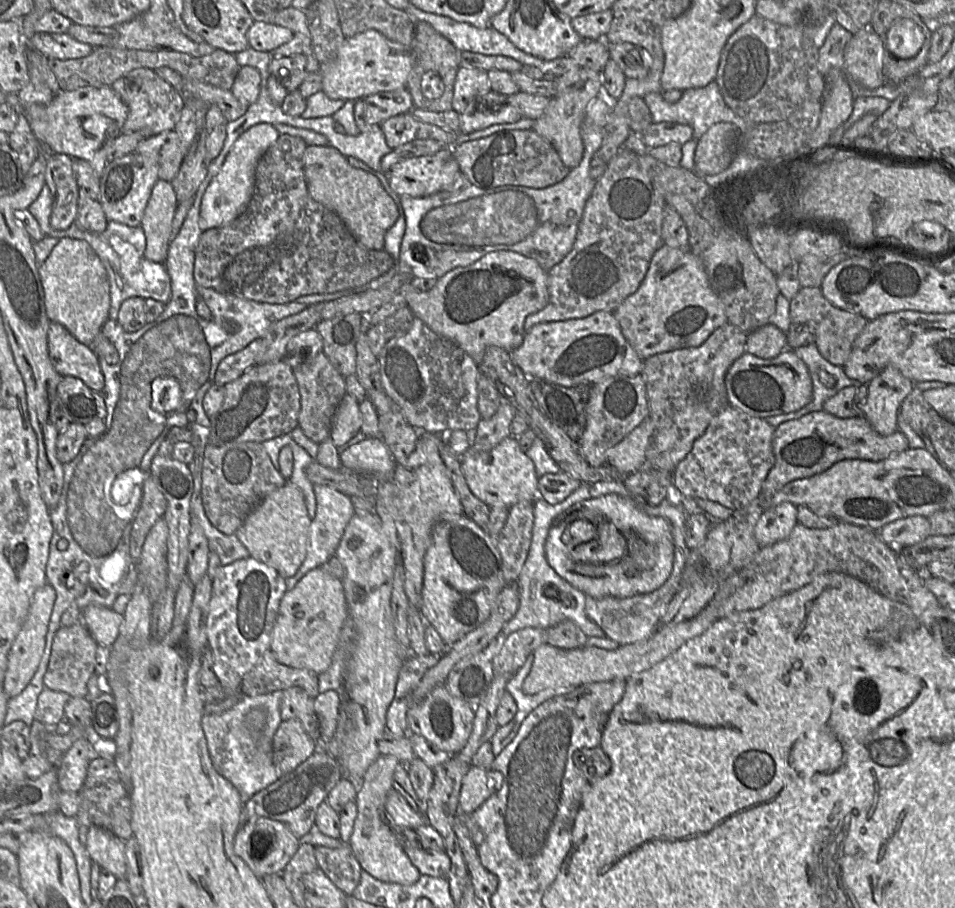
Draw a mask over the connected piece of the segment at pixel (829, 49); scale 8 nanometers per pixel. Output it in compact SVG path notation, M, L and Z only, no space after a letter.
M835 23L825 43L819 48L818 70L827 77L832 70L844 71L844 50L853 34Z

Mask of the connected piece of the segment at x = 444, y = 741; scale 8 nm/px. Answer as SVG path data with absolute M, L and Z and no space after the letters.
M444 684L436 686L422 701L407 711L408 731L425 738L440 750L451 755L459 754L465 747L475 718L475 708L452 696Z

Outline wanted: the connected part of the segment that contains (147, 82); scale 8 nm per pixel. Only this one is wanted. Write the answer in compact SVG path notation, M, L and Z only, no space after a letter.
M137 68L113 82L112 89L128 107L128 116L121 133L139 132L151 137L161 132L174 130L186 98L162 79L153 69Z

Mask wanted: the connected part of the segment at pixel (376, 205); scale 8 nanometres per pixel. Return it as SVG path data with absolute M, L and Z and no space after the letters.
M330 145L308 146L304 152L304 174L310 196L335 212L359 244L367 249L383 250L385 234L397 221L399 211L375 172Z

